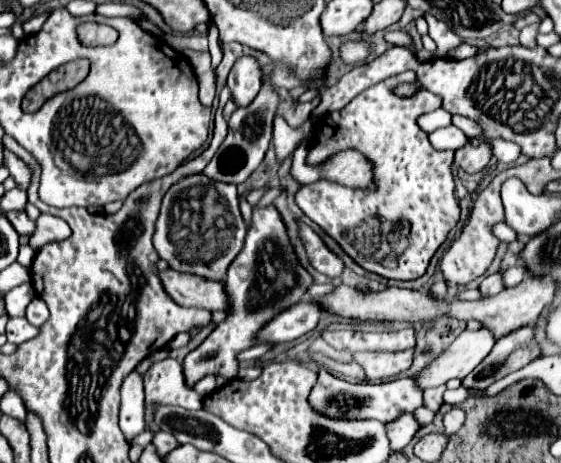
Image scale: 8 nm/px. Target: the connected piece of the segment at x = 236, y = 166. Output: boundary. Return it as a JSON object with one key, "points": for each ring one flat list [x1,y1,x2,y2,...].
{"points":[[264,79,256,99,248,107,238,107,230,115,228,137,202,173,208,175,208,179,212,181,224,181,224,183,234,183,234,185,244,183,250,177,250,173,262,163,264,153,268,151,268,145,272,139,272,119,276,115,278,103,280,103,280,97,278,97,276,87,268,79]]}

